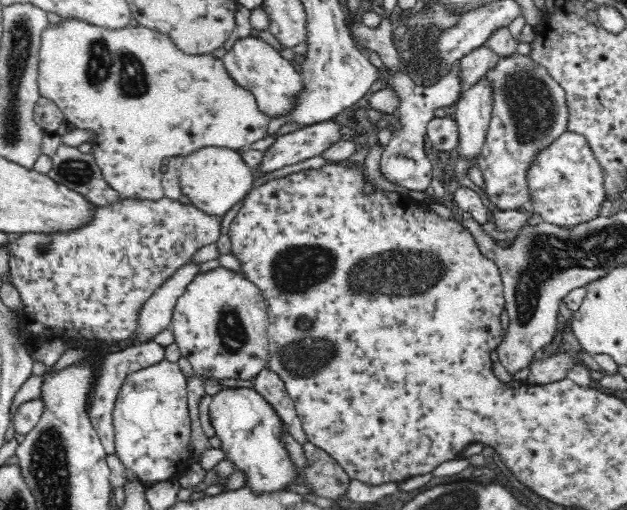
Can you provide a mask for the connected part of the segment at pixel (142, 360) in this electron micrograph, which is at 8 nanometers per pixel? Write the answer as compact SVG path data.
M154 341L129 346L124 350L107 354L101 359L101 363L95 371L96 377L88 399L88 415L90 416L90 423L95 428L95 432L97 432L100 443L104 446L107 455L116 454L112 411L125 377L129 373L143 369L145 366L159 363L162 359L165 359L164 347Z

